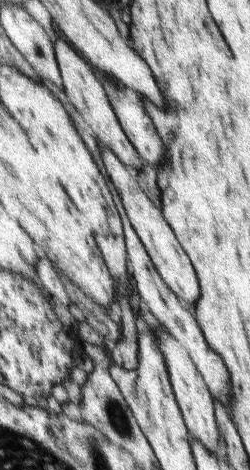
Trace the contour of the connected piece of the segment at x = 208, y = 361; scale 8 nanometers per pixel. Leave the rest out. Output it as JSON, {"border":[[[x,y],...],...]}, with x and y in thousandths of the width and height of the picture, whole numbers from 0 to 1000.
{"border":[[[440,383],[436,394],[452,404],[460,428],[476,438],[476,449],[492,464],[500,509],[516,538],[516,574],[536,587],[560,634],[588,647],[620,677],[712,721],[712,728],[724,728],[760,747],[784,779],[800,785],[808,800],[816,800],[820,811],[840,823],[844,836],[860,843],[860,851],[880,849],[888,855],[912,855],[912,851],[920,851],[920,796],[912,796],[912,787],[904,787],[888,762],[832,736],[832,728],[824,728],[824,719],[816,719],[816,711],[808,711],[808,698],[792,694],[776,668],[768,668],[752,655],[728,651],[728,640],[716,636],[716,630],[648,591],[644,579],[624,570],[620,557],[596,543],[560,500],[544,494],[524,468],[500,455],[500,438],[488,434],[488,423]]]}

